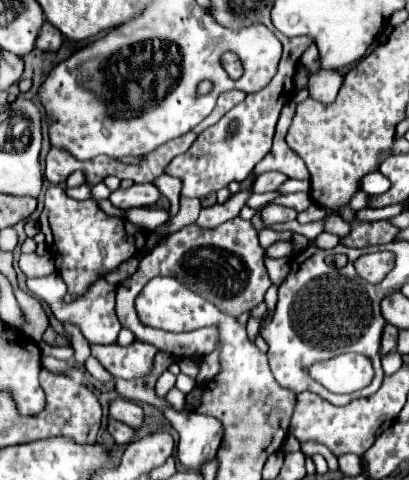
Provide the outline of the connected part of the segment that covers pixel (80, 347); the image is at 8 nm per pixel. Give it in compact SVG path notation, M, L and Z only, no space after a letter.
M66 322L65 331L71 336L71 345L74 349L74 359L77 364L84 365L86 359L91 355L90 345L83 337L78 327Z

